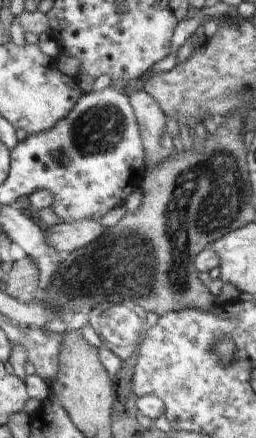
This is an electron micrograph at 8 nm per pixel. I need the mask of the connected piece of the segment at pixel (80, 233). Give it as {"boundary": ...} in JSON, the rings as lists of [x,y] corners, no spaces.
{"boundary":[[[86,220],[75,222],[75,224],[59,223],[49,226],[47,238],[50,239],[51,246],[59,254],[69,254],[91,242],[95,242],[99,236],[107,232],[107,227],[98,220]]]}

